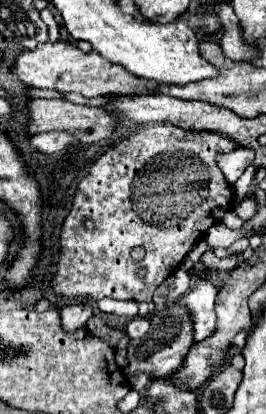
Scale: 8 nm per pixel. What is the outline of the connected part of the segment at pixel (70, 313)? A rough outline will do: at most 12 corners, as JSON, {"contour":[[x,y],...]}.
{"contour":[[86,302],[68,304],[60,310],[64,332],[84,328],[92,308]]}

